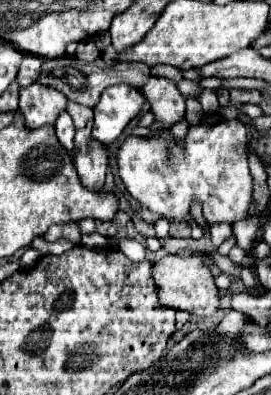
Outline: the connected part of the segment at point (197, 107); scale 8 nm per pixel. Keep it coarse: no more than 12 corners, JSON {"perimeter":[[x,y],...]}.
{"perimeter":[[196,97],[186,98],[185,120],[199,124],[203,115]]}

